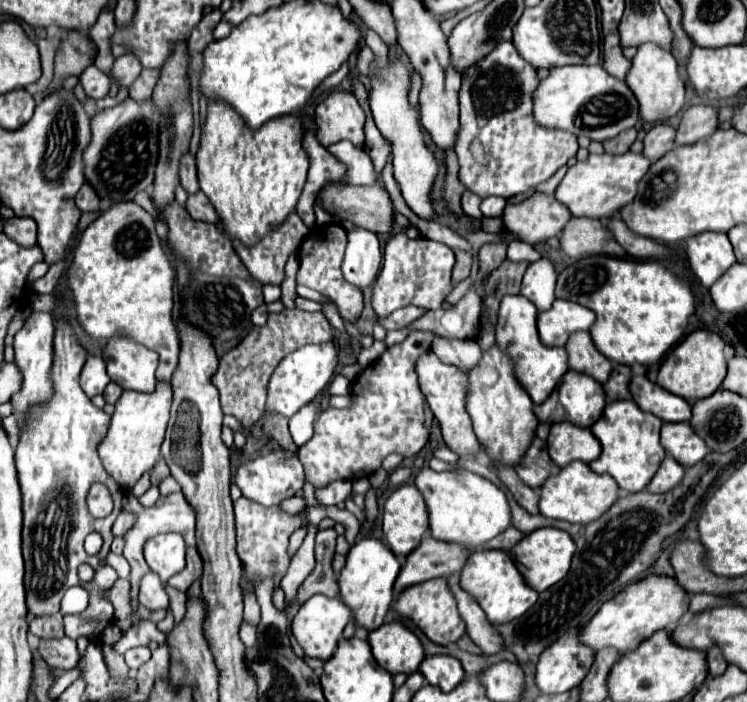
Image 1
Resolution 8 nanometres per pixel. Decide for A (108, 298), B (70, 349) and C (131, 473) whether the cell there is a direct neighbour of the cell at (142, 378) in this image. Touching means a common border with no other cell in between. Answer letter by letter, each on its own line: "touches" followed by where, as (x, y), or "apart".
A: touches (142, 345)
B: apart
C: touches (141, 391)

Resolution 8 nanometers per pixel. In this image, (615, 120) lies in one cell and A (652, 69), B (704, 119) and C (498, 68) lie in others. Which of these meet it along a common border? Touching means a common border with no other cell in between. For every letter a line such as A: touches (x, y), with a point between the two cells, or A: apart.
A: touches (636, 98)
B: apart
C: touches (540, 123)

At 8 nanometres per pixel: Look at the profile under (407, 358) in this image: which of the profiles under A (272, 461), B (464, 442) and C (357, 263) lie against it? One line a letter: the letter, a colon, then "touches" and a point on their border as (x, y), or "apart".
A: touches (302, 466)
B: touches (418, 384)
C: apart

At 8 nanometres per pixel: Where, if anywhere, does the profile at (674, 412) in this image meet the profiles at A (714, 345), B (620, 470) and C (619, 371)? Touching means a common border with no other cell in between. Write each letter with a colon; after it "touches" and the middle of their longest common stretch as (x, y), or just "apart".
A: touches (673, 393)
B: touches (647, 411)
C: touches (629, 387)

